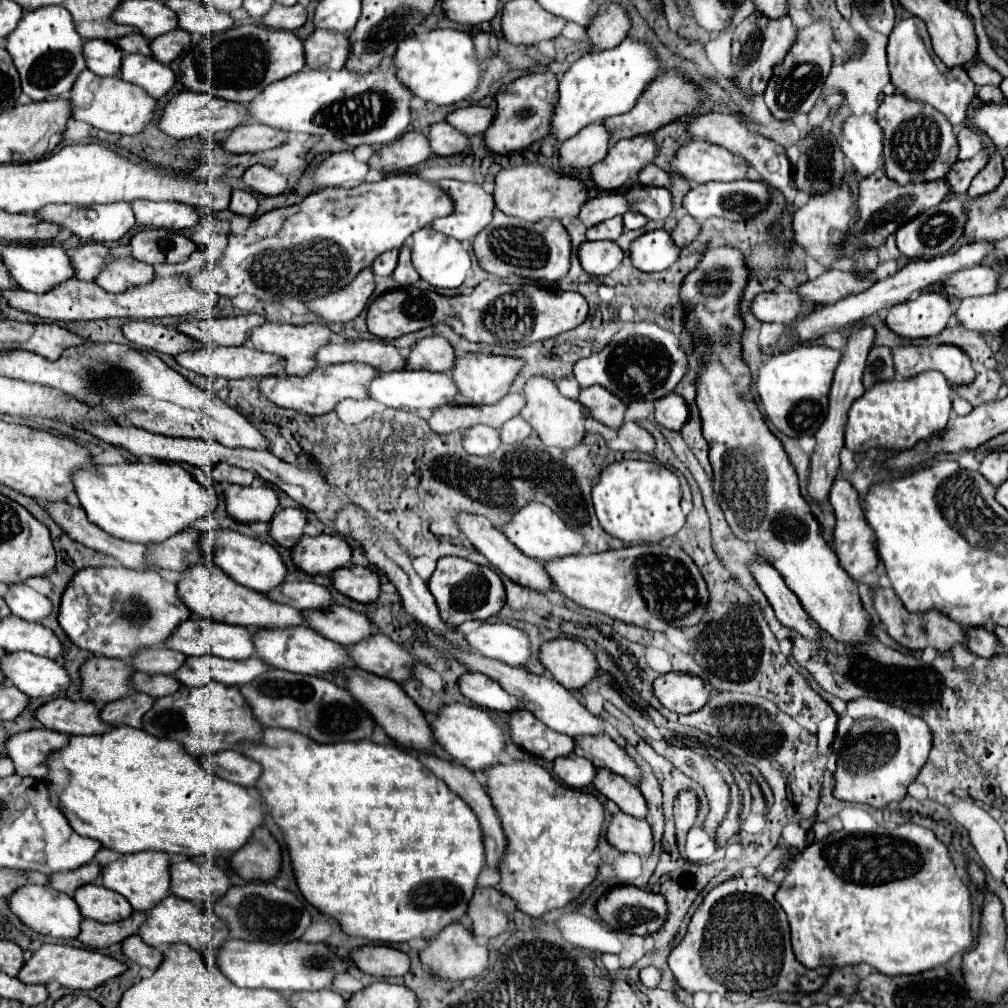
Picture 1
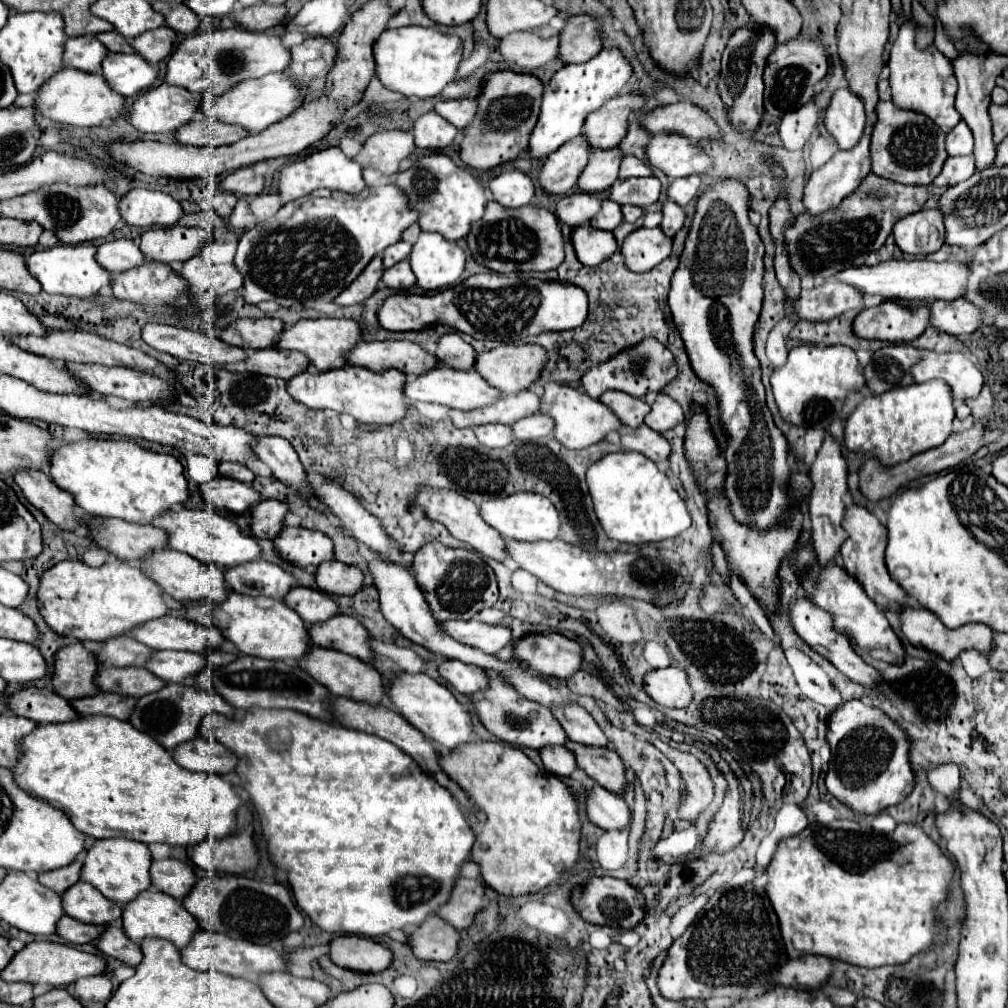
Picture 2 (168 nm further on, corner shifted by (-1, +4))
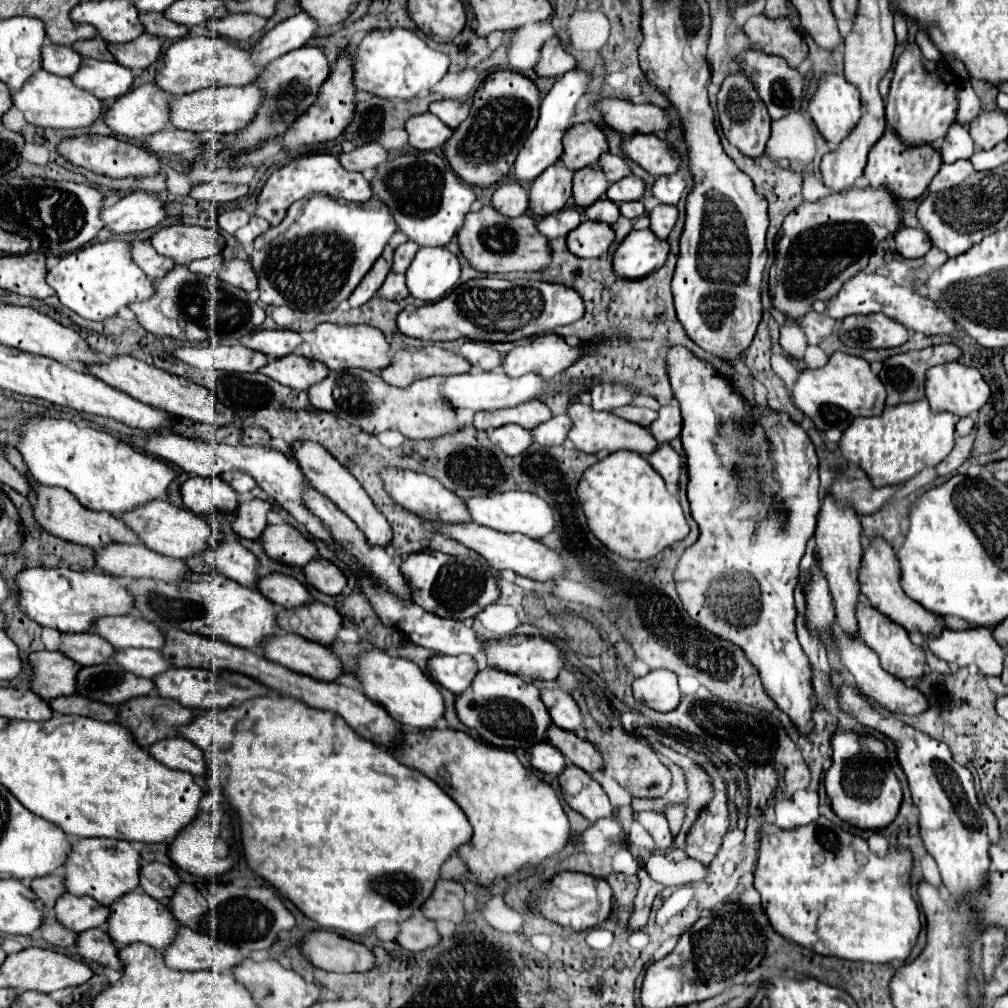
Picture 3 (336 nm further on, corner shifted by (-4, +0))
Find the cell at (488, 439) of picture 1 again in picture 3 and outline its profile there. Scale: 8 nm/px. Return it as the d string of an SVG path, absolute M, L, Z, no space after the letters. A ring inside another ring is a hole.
M506 424L506 426L494 428L488 432L488 438L492 440L492 444L502 448L504 454L520 454L532 442L530 430L526 430L518 424Z

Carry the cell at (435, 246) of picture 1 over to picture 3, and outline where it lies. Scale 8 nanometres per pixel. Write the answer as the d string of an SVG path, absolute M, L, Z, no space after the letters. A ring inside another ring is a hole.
M422 246L406 272L410 294L424 302L440 300L448 290L456 286L458 278L458 258L448 248L440 246Z

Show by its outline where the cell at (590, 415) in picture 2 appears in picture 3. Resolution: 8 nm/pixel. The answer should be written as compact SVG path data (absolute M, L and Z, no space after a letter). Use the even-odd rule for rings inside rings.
M570 402L566 414L572 418L572 428L568 432L568 438L574 442L578 450L586 454L598 454L602 450L608 450L608 452L632 450L638 454L650 454L658 448L658 442L654 440L654 436L650 436L648 428L632 424L612 412L596 412L592 406L586 406L582 402Z

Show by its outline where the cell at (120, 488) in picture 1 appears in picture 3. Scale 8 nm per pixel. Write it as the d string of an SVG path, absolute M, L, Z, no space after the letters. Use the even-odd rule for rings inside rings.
M40 418L30 420L26 426L22 426L22 432L18 436L16 448L24 456L24 462L28 464L30 476L44 486L58 486L68 490L78 498L78 502L88 510L104 510L112 516L120 518L124 512L142 508L150 500L166 498L168 486L176 480L176 470L162 462L160 458L136 452L126 442L94 428L78 428L74 422L68 420L52 420L52 418Z

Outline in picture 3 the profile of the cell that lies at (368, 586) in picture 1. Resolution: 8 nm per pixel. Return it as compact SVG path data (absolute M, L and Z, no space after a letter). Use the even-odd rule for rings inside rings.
M316 558L316 560L308 562L304 572L306 572L308 582L316 590L320 590L324 594L330 594L330 596L340 596L344 592L346 584L348 584L344 572L336 564L328 562L324 558Z

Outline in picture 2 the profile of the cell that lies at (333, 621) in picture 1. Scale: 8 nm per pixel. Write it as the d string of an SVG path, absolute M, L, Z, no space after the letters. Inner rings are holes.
M293 586L285 596L285 604L293 608L305 624L325 622L339 614L339 606L329 598L329 594L305 586Z

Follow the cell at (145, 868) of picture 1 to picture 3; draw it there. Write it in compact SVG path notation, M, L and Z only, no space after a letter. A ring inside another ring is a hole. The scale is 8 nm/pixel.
M84 838L76 844L72 844L72 852L66 860L66 888L70 894L76 896L92 896L102 906L110 906L118 900L118 896L124 896L126 892L132 892L140 886L140 852L132 848L128 840L112 840L112 838Z

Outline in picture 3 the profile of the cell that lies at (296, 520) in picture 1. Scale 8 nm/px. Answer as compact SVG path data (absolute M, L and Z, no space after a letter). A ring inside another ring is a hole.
M250 500L250 502L242 502L238 506L238 518L232 524L234 532L242 538L248 540L258 540L264 532L264 528L268 526L268 512L272 510L272 504L266 500Z

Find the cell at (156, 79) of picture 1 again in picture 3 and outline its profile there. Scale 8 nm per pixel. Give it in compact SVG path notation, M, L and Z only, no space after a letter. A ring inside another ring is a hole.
M84 58L72 80L76 86L92 92L100 100L116 100L132 90L134 74L130 68L124 68L118 62Z

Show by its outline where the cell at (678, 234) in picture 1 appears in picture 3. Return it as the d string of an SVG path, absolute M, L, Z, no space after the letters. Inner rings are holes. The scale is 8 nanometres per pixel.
M658 204L654 210L650 210L650 230L662 240L666 240L670 236L676 220L678 220L676 206Z

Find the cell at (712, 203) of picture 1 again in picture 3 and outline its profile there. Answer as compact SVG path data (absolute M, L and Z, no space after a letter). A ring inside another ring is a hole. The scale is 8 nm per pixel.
M672 174L672 176L660 176L656 184L652 186L652 194L662 202L662 204L678 204L682 194L686 190L686 182L682 176Z

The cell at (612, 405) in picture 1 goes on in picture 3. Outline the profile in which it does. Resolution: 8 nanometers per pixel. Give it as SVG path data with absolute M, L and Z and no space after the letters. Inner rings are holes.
M620 406L620 408L614 408L612 412L616 416L620 416L620 418L624 418L624 420L640 424L640 426L650 426L656 420L656 416L658 416L654 410L638 408L638 406Z

